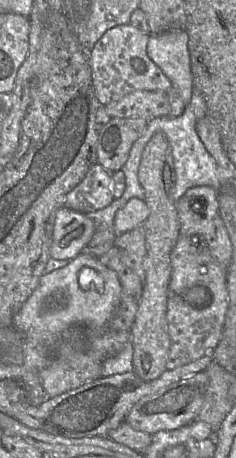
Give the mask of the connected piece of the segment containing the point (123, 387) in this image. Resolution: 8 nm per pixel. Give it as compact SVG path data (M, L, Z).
M212 355L203 356L173 370L166 370L151 381L142 380L134 372L128 372L87 382L76 389L47 398L38 406L42 421L40 430L65 438L108 437L112 430L126 421L128 413L141 398L198 372L205 371L213 361Z

